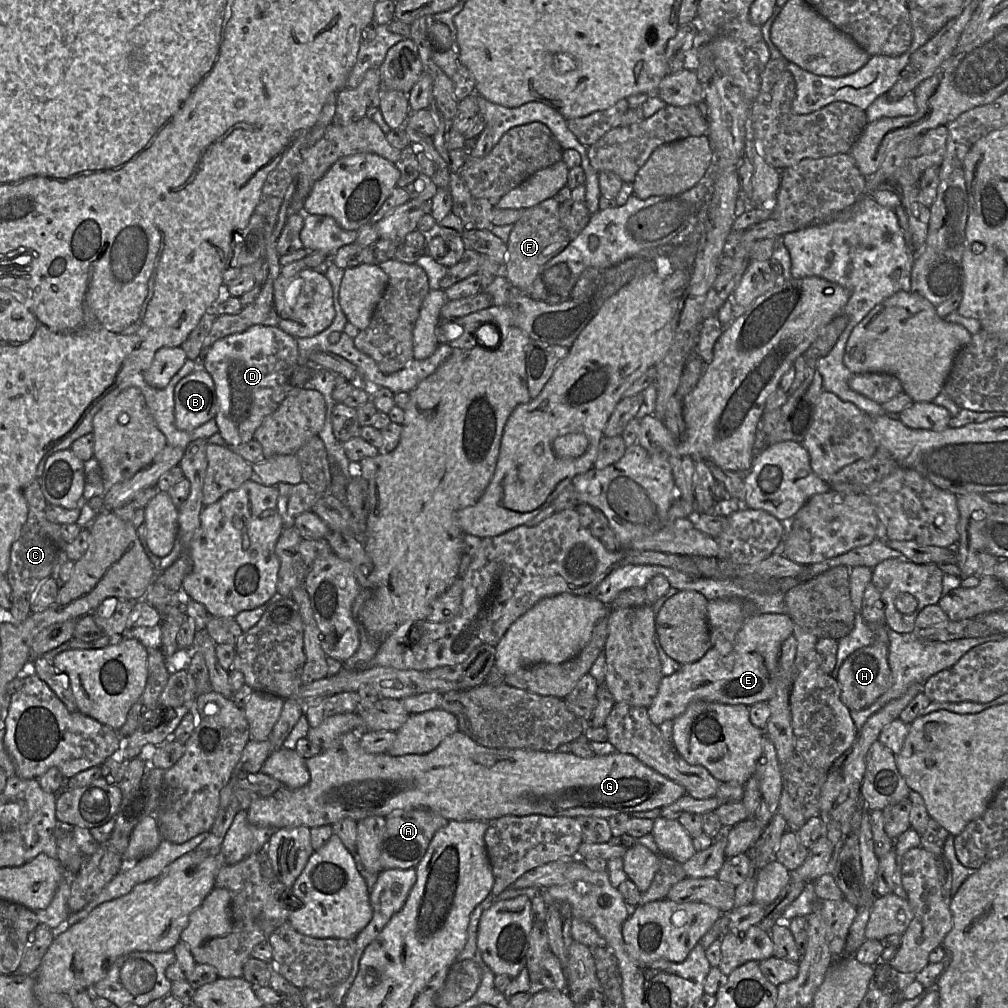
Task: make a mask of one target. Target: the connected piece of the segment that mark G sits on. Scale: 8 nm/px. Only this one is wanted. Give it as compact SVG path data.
M459 730L442 740L433 751L417 755L392 756L385 753L368 753L360 744L358 732L340 735L328 749L306 759L310 774L308 784L292 789L283 785L274 794L254 800L247 808L247 820L256 827L308 828L332 825L343 818L359 821L368 816L386 817L389 814L416 808L431 810L447 820L490 821L501 816L601 817L608 819L617 814L662 808L672 804L687 792L683 786L642 763L634 755L615 752L582 758L572 752L494 749L476 743Z

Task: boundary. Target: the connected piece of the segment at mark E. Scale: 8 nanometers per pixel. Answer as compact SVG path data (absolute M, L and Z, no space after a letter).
M762 613L750 617L738 632L729 654L723 655L711 647L700 660L681 665L678 671L662 678L658 693L647 708L649 719L657 726L666 720L673 721L695 700L747 706L767 702L774 693L782 645L794 634L794 627L788 614Z

